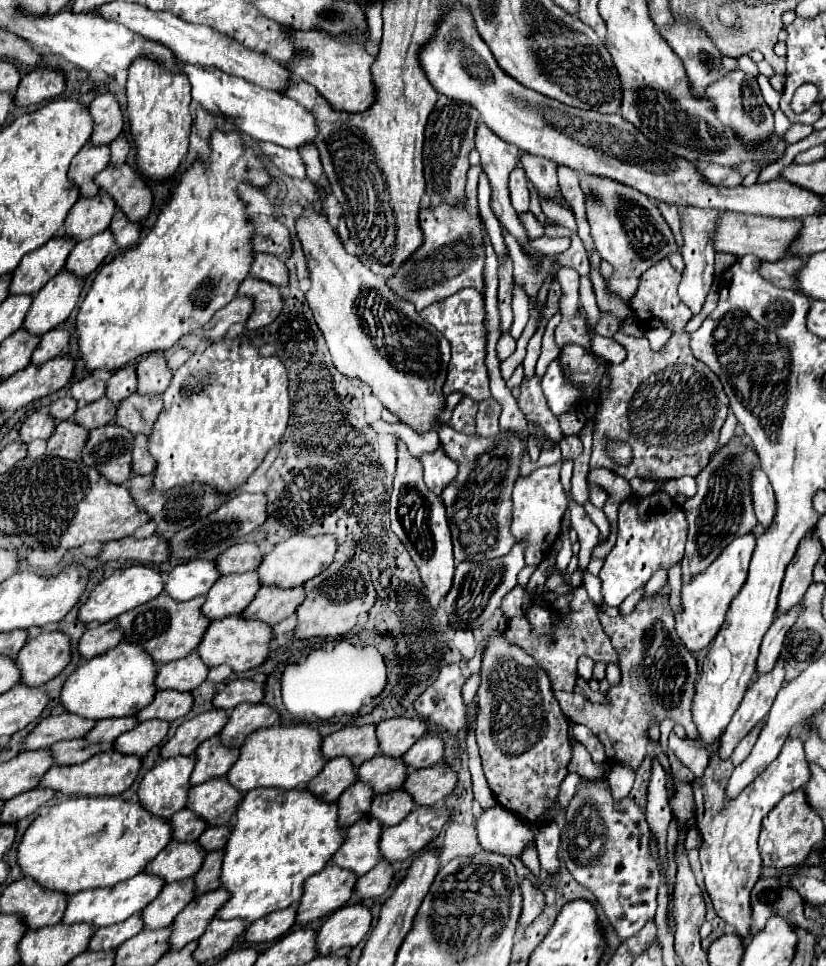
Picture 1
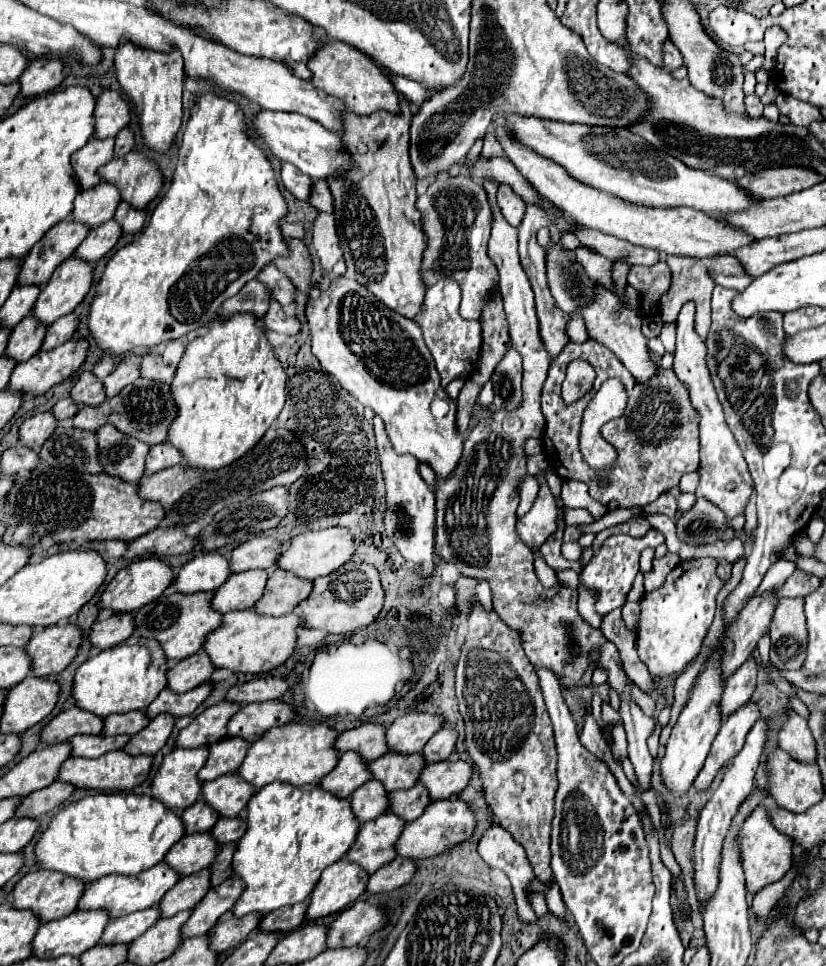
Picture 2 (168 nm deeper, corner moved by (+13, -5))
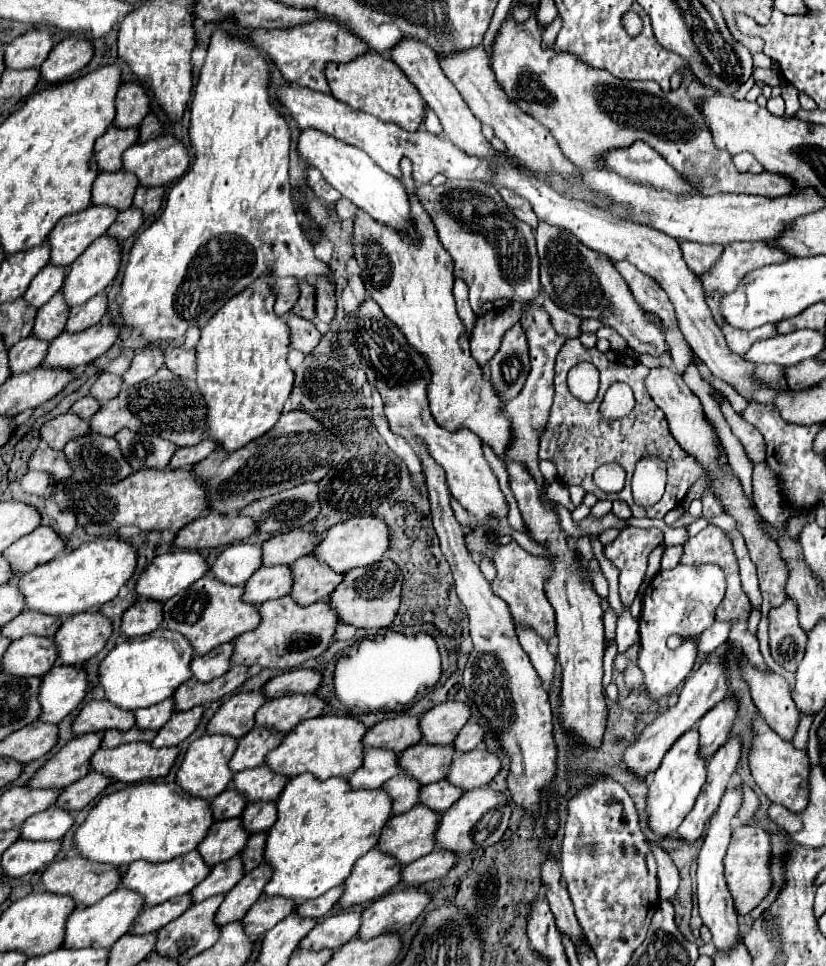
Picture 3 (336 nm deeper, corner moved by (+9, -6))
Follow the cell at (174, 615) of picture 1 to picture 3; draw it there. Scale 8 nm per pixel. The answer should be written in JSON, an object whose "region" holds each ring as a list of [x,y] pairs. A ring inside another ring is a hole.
{"region":[[[208,573],[206,577],[198,579],[192,587],[164,603],[164,627],[188,637],[196,655],[204,655],[212,651],[216,645],[228,643],[238,635],[252,631],[256,629],[256,625],[260,625],[258,605],[246,603],[242,595],[244,585],[220,583],[212,573]]]}

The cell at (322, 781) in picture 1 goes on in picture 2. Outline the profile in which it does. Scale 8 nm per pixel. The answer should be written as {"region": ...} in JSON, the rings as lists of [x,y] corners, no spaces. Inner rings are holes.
{"region":[[[344,752],[338,758],[336,768],[320,780],[320,786],[324,786],[324,790],[332,792],[336,798],[348,798],[370,778],[372,776],[366,768],[366,762],[362,762],[356,752]]]}

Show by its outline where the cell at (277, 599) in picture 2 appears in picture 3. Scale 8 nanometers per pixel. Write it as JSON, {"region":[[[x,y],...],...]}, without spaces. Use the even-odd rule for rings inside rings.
{"region":[[[314,555],[298,559],[292,565],[292,571],[294,571],[292,599],[300,605],[310,605],[320,599],[326,599],[344,579],[344,573],[332,571],[326,563],[314,559]]]}

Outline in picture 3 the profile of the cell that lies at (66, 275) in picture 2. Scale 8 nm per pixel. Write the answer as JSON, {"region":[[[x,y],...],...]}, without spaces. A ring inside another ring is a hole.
{"region":[[[102,235],[98,237],[70,267],[68,267],[68,275],[66,275],[66,281],[64,281],[64,287],[62,287],[62,293],[66,297],[66,303],[68,307],[76,307],[76,305],[82,305],[86,303],[90,297],[98,295],[100,291],[104,291],[112,279],[116,277],[118,269],[120,269],[120,263],[122,263],[122,245],[120,241],[112,241],[110,235]]]}

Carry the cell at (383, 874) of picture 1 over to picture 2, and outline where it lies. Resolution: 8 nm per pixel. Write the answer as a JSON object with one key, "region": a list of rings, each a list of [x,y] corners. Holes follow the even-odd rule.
{"region":[[[396,856],[392,864],[386,864],[380,870],[376,870],[374,874],[370,874],[368,884],[366,884],[366,892],[382,894],[382,892],[390,892],[394,888],[400,888],[412,878],[414,870],[416,870],[414,860]]]}

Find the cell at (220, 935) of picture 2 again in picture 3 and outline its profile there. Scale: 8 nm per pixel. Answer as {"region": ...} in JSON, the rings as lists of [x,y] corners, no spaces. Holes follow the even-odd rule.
{"region":[[[260,899],[260,903],[256,903],[256,907],[252,907],[248,915],[242,919],[244,931],[258,941],[278,921],[294,913],[296,907],[298,905],[292,903],[292,899]]]}

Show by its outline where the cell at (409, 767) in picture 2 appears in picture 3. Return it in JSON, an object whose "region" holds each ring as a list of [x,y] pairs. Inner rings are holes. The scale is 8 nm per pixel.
{"region":[[[422,741],[400,753],[400,767],[404,767],[402,773],[412,775],[422,785],[436,783],[448,777],[454,753],[456,749],[452,745],[430,745]]]}

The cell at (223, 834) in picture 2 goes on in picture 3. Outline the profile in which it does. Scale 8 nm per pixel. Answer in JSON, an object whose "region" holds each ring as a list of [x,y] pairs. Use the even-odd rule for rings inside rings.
{"region":[[[256,801],[250,803],[242,815],[244,827],[250,833],[268,831],[272,823],[276,823],[276,801]]]}

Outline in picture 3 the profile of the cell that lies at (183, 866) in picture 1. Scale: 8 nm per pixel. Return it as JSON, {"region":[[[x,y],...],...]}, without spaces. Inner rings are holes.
{"region":[[[234,817],[216,821],[210,827],[206,839],[198,845],[198,851],[204,859],[208,859],[210,865],[216,865],[244,851],[244,843],[248,843],[248,833],[244,831],[240,817]]]}

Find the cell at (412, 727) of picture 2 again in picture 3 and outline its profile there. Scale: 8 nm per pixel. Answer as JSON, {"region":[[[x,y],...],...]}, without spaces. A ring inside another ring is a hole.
{"region":[[[444,701],[422,715],[422,739],[426,743],[436,741],[436,745],[450,745],[468,719],[470,707],[464,701]]]}

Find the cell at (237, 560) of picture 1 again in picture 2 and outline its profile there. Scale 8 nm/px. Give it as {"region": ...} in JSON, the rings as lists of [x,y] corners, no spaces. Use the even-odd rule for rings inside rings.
{"region":[[[256,536],[238,548],[232,550],[228,556],[232,572],[244,572],[252,568],[270,568],[278,558],[278,542],[274,538]]]}

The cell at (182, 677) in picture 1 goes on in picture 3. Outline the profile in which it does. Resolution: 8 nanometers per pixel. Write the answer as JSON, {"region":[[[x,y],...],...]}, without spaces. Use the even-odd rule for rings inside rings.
{"region":[[[232,641],[214,647],[206,655],[196,655],[192,659],[192,673],[198,681],[208,683],[230,669],[230,657],[232,657]]]}

